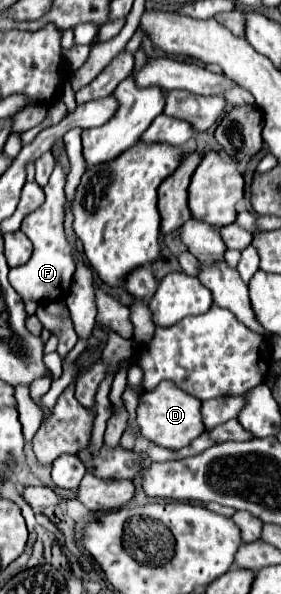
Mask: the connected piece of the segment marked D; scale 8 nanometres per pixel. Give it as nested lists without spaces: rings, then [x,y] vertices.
[[[161,382],[157,390],[143,392],[137,406],[137,424],[147,440],[171,450],[189,446],[195,438],[199,438],[205,432],[201,418],[201,402],[197,402],[197,398],[193,398],[191,394],[177,390],[177,386],[173,386],[171,382]]]

